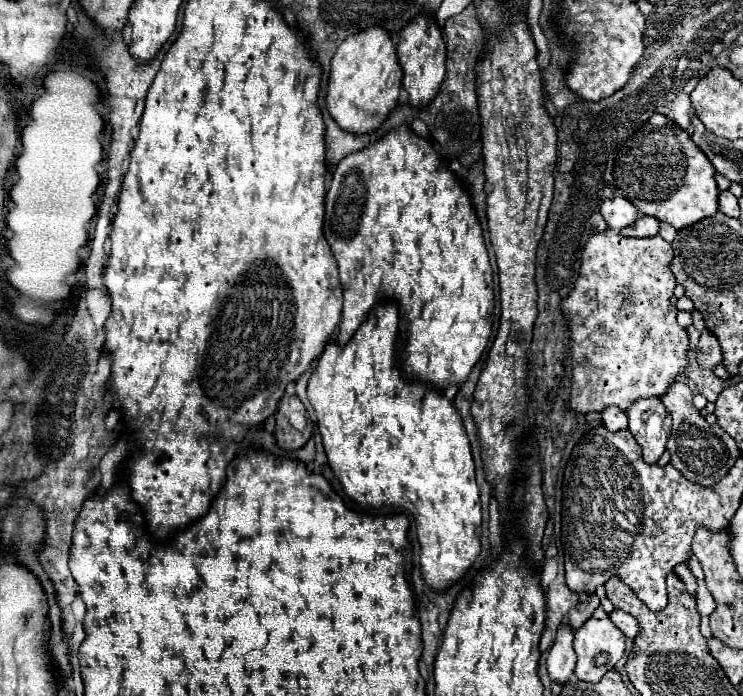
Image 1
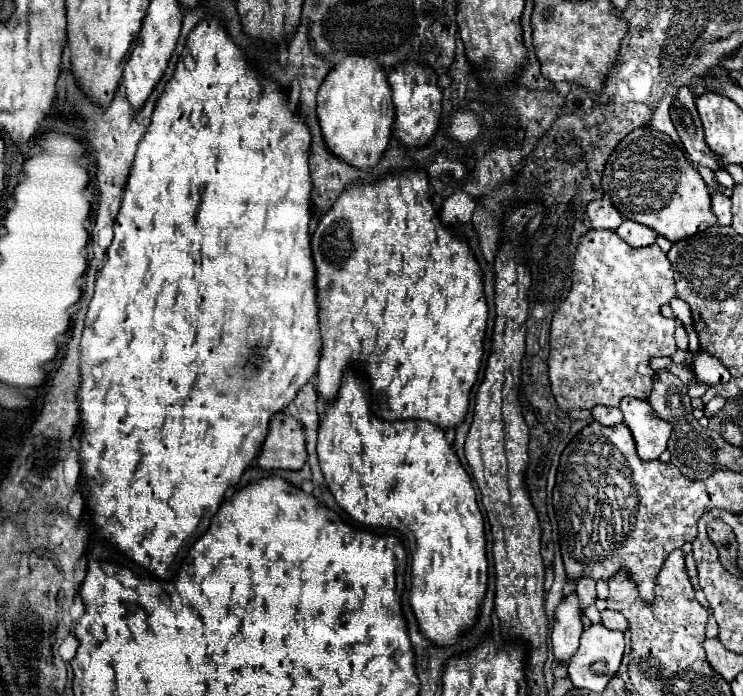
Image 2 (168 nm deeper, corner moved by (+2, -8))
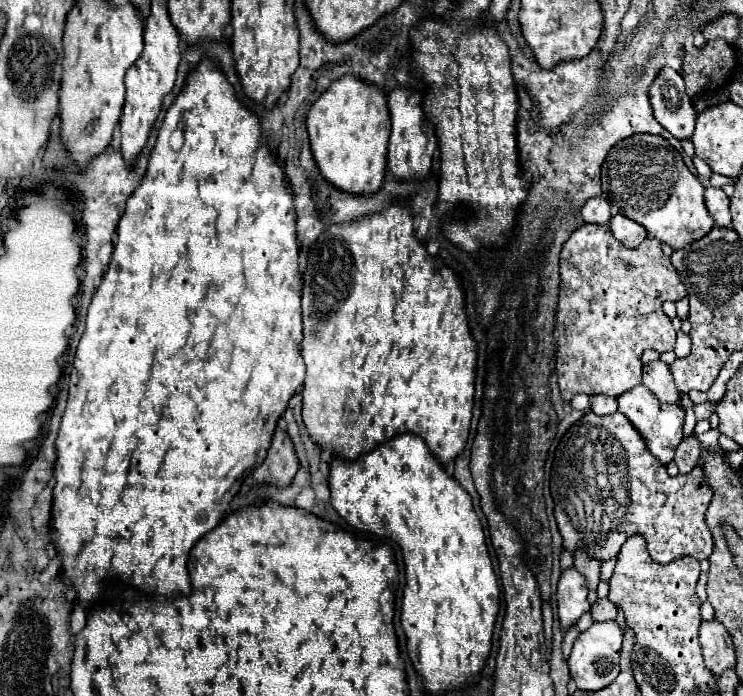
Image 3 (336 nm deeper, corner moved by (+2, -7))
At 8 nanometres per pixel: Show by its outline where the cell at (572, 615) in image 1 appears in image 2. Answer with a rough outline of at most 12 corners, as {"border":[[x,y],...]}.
{"border":[[588,576],[578,578],[576,594],[580,606],[596,602],[596,588]]}

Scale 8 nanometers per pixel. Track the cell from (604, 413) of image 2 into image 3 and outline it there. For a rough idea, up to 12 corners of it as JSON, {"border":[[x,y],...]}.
{"border":[[592,395],[592,411],[610,415],[616,411],[616,399]]}

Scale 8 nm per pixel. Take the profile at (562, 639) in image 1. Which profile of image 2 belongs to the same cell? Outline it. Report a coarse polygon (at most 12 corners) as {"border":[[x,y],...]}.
{"border":[[576,592],[556,608],[550,634],[556,662],[574,656],[584,630]]}

